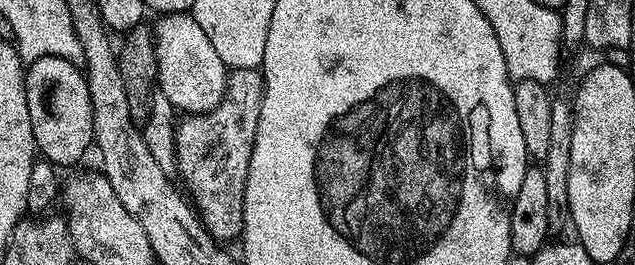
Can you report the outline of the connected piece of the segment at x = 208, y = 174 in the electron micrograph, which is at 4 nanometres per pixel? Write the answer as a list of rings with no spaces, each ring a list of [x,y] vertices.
[[[233,69],[230,70],[227,78],[227,93],[221,99],[221,103],[215,109],[210,109],[208,113],[193,113],[182,118],[174,126],[175,140],[175,167],[178,176],[183,176],[183,181],[187,184],[186,192],[189,194],[190,200],[193,202],[193,208],[204,227],[209,231],[209,235],[214,241],[227,243],[240,236],[243,231],[243,196],[245,195],[245,183],[247,182],[247,172],[249,171],[249,159],[251,152],[255,146],[255,136],[257,135],[257,123],[261,115],[261,103],[263,102],[263,74],[259,69]]]

